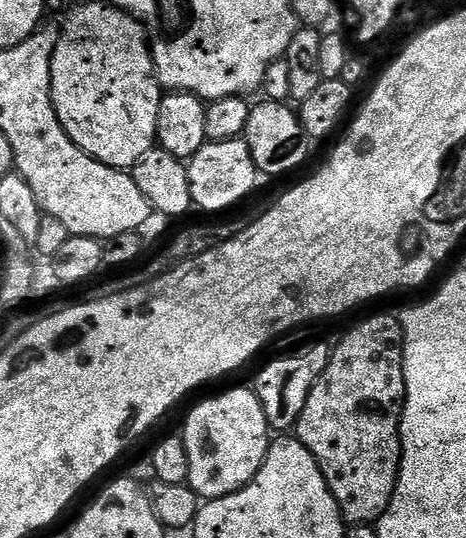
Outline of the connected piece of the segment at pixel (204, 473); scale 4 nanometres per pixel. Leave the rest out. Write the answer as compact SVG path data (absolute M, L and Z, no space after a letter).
M233 388L197 404L185 420L183 439L189 463L188 485L202 501L235 494L255 478L269 453L271 429L256 391Z

